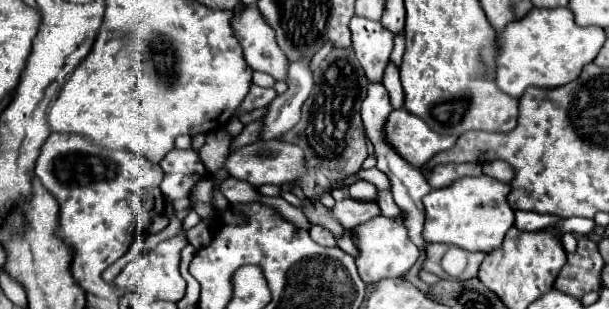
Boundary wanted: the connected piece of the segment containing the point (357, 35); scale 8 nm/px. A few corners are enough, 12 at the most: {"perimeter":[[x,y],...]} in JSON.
{"perimeter":[[351,18],[353,50],[369,82],[382,82],[393,32]]}

